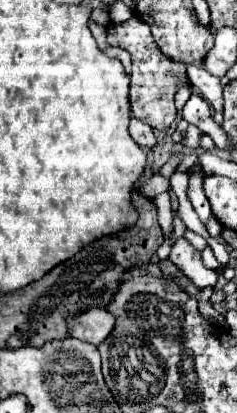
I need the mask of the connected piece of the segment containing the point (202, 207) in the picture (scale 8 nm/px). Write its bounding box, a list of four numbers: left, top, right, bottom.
[187,162,213,222]

